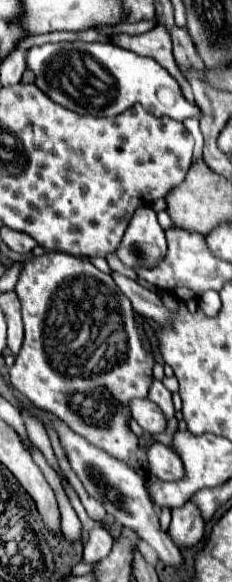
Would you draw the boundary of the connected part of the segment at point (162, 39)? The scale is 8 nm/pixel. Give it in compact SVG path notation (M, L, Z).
M156 25L152 31L142 33L142 35L126 35L126 33L114 33L114 43L128 47L140 55L156 59L164 69L168 69L174 77L178 77L178 83L186 95L188 101L194 103L194 95L190 89L190 83L186 77L180 73L174 57L172 57L172 39L170 31L164 25Z

